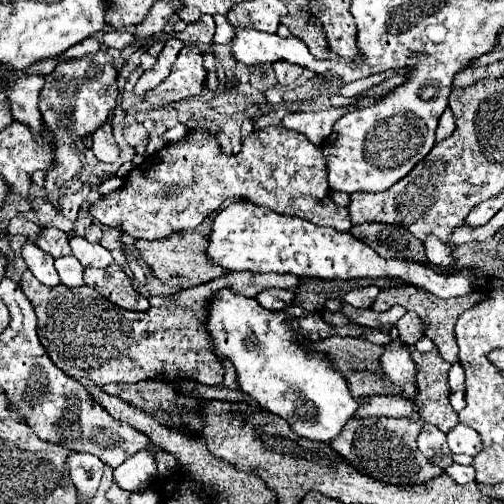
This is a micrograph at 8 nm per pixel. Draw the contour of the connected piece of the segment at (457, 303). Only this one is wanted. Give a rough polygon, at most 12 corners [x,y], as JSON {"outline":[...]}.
{"outline":[[423,288],[381,290],[373,310],[403,306],[425,324],[441,356],[455,364],[457,318],[487,298],[441,300]]}

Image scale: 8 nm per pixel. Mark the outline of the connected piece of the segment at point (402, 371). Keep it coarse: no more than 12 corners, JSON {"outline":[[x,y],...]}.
{"outline":[[407,344],[385,346],[381,366],[403,388],[405,398],[417,394]]}

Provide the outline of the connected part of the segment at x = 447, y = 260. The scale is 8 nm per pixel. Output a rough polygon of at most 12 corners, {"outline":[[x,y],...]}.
{"outline":[[427,238],[427,260],[451,266],[451,248],[439,238]]}

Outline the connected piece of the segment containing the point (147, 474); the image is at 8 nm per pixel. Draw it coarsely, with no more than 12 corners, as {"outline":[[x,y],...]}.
{"outline":[[155,444],[113,470],[119,488],[135,492],[157,476]]}

